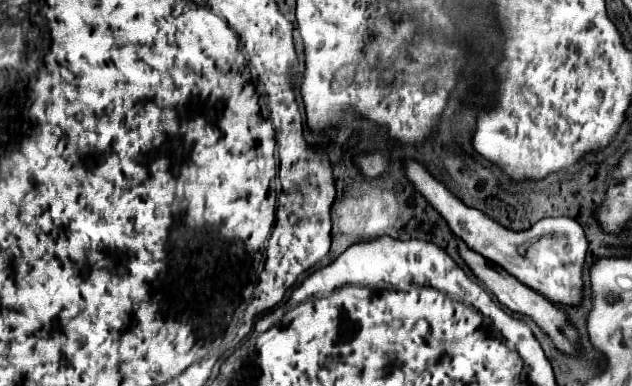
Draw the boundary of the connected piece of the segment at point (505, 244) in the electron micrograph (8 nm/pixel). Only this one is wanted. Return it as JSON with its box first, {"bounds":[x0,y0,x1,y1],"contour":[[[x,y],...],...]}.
{"bounds":[406,160,588,306],"contour":[[[414,160],[406,162],[406,176],[414,184],[414,188],[442,212],[444,220],[448,222],[450,230],[474,252],[482,254],[494,264],[502,266],[506,272],[516,276],[524,286],[532,288],[534,292],[542,294],[546,300],[564,306],[578,306],[582,302],[582,288],[584,288],[584,262],[588,254],[588,242],[584,236],[582,226],[572,218],[544,218],[536,222],[530,230],[514,232],[476,208],[464,206],[458,198],[454,198],[444,184],[434,180],[426,168]]]}

